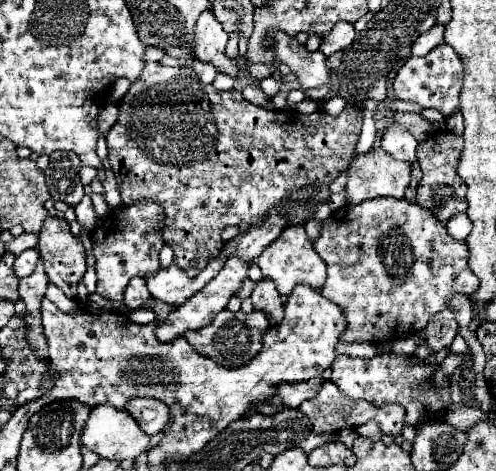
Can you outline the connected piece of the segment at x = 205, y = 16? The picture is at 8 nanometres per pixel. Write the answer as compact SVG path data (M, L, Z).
M212 9L204 11L194 27L194 55L204 63L212 63L218 71L234 77L238 75L240 69L234 59L228 59L224 55L226 43L228 43L228 33L214 17L214 11Z

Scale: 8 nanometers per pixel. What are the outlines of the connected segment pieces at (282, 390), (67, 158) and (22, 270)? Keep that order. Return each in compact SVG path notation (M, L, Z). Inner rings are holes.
M314 377L310 381L302 383L280 383L280 387L274 387L274 395L282 399L284 409L298 409L302 401L312 399L322 385L322 377Z
M54 151L50 153L50 165L46 173L46 185L50 189L84 189L80 183L80 159L72 151Z
M26 249L22 251L16 261L14 261L14 273L18 277L26 277L30 275L30 271L34 271L36 267L36 261L38 261L38 251L36 249Z

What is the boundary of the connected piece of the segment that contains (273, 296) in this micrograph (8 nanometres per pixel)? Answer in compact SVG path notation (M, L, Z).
M264 277L262 281L256 281L250 299L254 303L254 309L262 309L262 311L266 311L266 313L272 315L270 317L272 325L276 325L282 319L284 307L280 303L280 293L278 293L278 289L276 289L276 285L274 285L272 279Z

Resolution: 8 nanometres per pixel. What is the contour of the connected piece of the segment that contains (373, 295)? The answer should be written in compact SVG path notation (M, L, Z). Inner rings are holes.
M382 197L354 207L340 207L322 223L322 233L314 241L314 249L328 263L328 277L322 287L322 295L346 311L348 327L346 335L342 335L342 341L384 343L414 335L422 331L430 317L442 311L452 297L458 293L472 295L478 289L478 277L470 271L468 265L466 243L452 239L446 227L438 223L430 211L408 203L406 199ZM404 237L406 247L414 255L414 261L404 261Z

